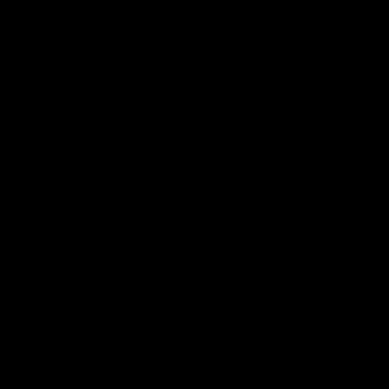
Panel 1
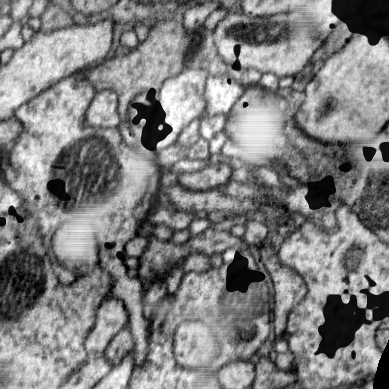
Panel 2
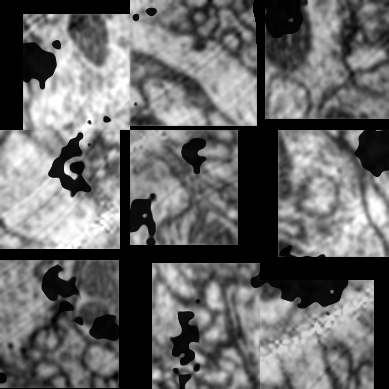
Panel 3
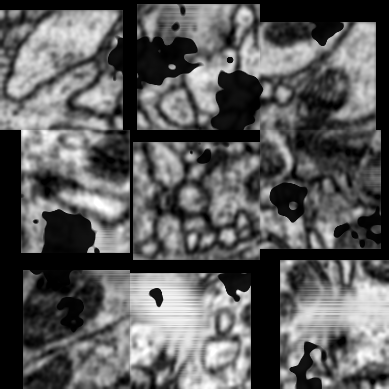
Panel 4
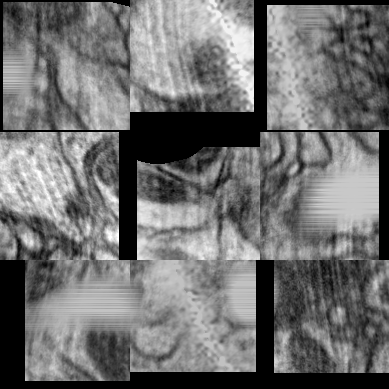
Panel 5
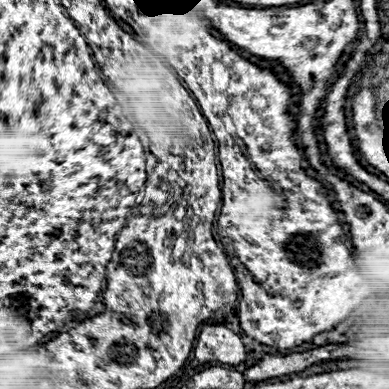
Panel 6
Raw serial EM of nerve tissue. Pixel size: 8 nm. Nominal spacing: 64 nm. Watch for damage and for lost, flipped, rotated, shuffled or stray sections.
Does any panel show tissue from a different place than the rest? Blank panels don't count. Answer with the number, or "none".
6

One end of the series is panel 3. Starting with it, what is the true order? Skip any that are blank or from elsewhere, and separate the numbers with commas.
3, 2, 5, 4

